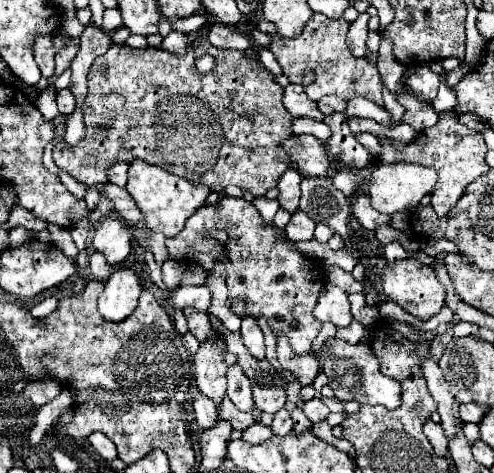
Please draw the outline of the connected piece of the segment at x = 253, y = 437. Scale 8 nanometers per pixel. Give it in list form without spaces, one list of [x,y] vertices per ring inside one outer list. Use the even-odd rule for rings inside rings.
[[[258,421],[252,423],[252,427],[248,427],[246,431],[242,431],[242,439],[248,443],[264,443],[270,437],[272,437],[272,429],[258,423]]]

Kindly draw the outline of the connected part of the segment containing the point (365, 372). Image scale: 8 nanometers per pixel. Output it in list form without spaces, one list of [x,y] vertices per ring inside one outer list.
[[[328,339],[324,347],[328,347],[328,345],[334,349],[334,353],[320,361],[324,365],[322,371],[328,375],[330,387],[338,399],[358,401],[358,403],[366,403],[366,405],[384,405],[388,409],[400,407],[400,383],[396,383],[394,379],[386,377],[380,371],[380,363],[370,345],[364,345],[364,343],[350,345],[340,339]]]

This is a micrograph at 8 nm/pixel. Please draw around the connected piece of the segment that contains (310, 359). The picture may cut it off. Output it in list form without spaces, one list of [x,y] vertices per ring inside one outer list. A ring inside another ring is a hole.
[[[284,335],[278,337],[278,361],[284,369],[292,371],[302,385],[310,385],[318,375],[316,355],[296,355]]]

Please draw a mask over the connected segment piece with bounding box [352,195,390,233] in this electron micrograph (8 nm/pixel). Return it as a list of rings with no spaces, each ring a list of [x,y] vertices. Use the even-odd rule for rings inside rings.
[[[360,195],[360,197],[354,199],[352,211],[354,211],[358,223],[360,223],[364,229],[372,231],[372,233],[374,233],[380,225],[390,225],[390,217],[378,213],[378,211],[370,205],[370,199],[368,199],[366,195]]]

